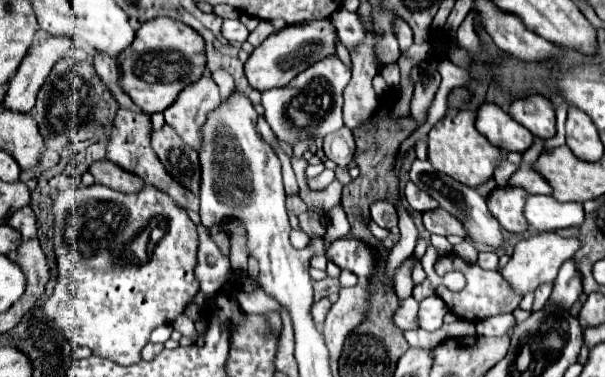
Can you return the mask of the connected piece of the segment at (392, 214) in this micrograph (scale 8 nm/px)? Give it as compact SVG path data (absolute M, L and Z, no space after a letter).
M376 202L370 208L370 216L372 220L380 226L380 228L396 228L398 226L398 212L392 204L388 202Z

